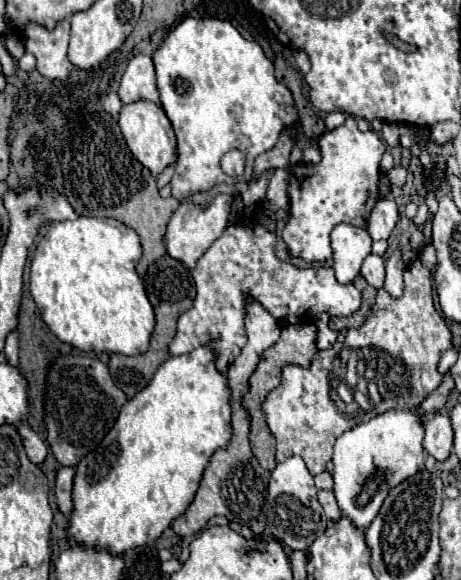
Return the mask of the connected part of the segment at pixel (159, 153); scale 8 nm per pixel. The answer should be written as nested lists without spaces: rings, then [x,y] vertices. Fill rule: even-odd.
[[[137,101],[137,103],[123,105],[123,109],[119,113],[119,127],[121,127],[121,133],[123,133],[129,149],[137,157],[137,161],[141,165],[145,165],[155,177],[167,165],[171,165],[175,161],[175,133],[173,133],[171,121],[167,119],[165,111],[161,107],[157,107],[155,103]]]

